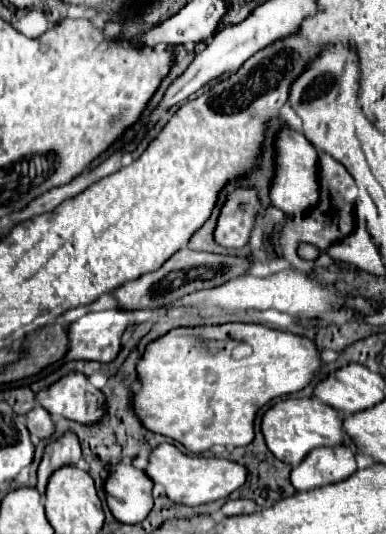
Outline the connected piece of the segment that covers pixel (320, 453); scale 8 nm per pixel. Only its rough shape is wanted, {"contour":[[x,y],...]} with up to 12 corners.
{"contour":[[349,446],[315,448],[293,468],[297,492],[335,484],[357,470]]}

